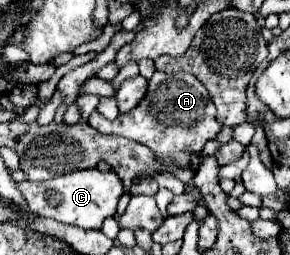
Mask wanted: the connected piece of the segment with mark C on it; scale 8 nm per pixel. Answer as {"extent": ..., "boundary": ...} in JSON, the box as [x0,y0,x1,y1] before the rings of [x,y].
{"extent":[18,170,124,228],"boundary":[[[74,170],[72,174],[62,174],[44,182],[22,182],[18,184],[24,194],[28,208],[44,218],[54,218],[62,224],[72,224],[78,228],[100,228],[102,222],[116,214],[120,196],[124,194],[122,182],[116,172],[102,170]]]}

